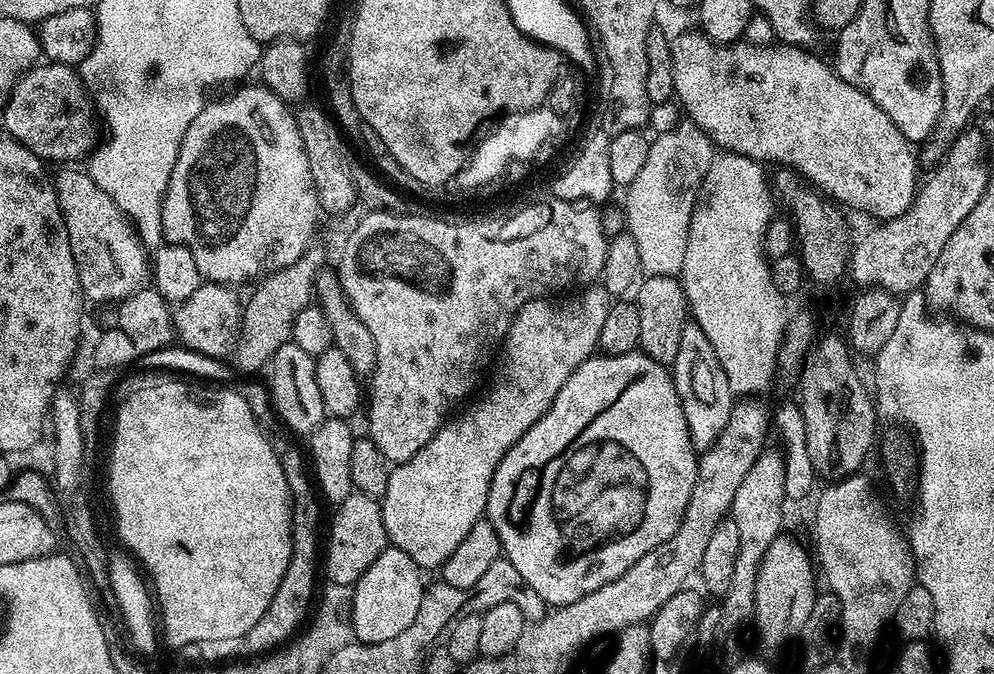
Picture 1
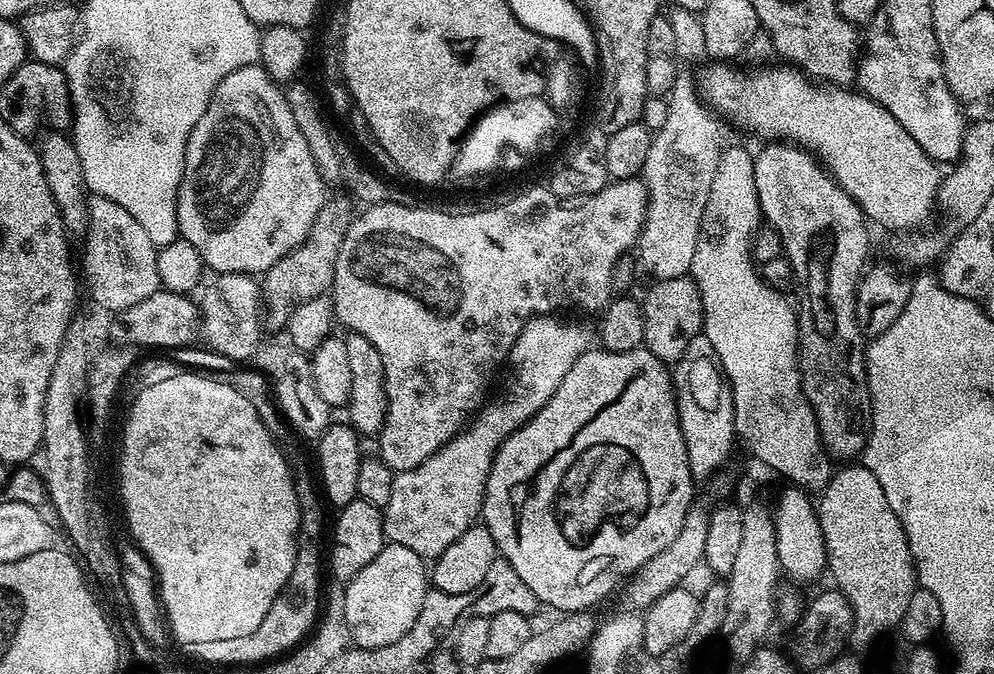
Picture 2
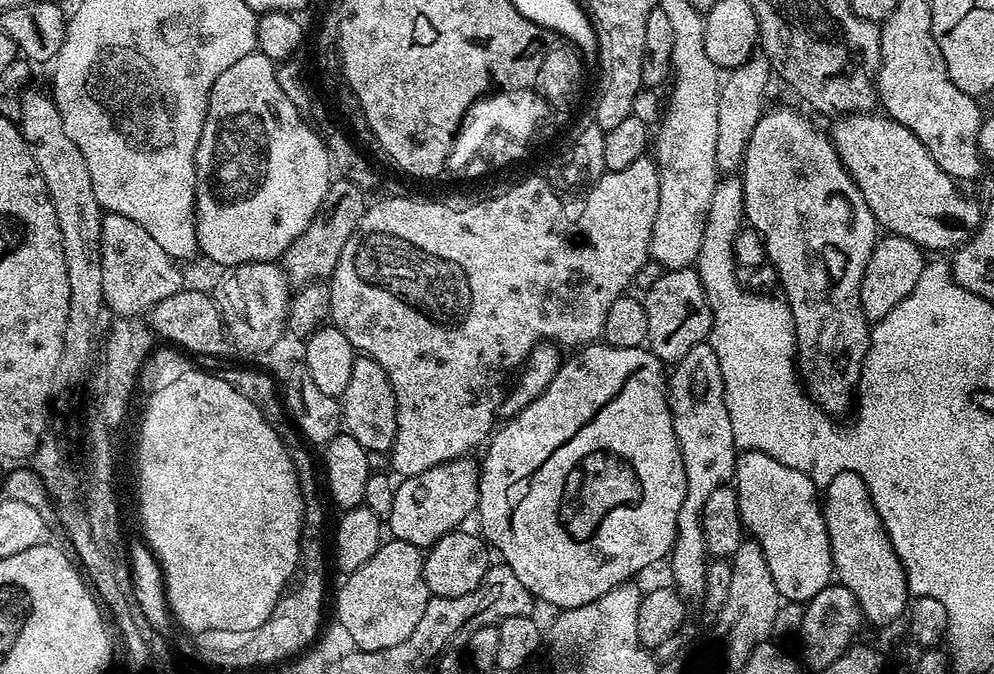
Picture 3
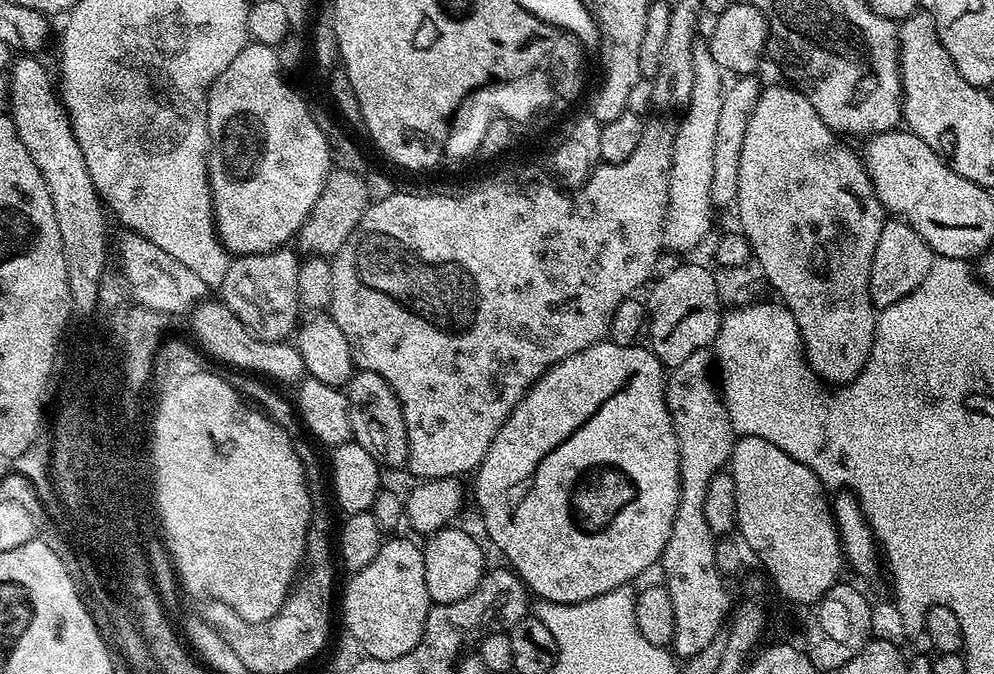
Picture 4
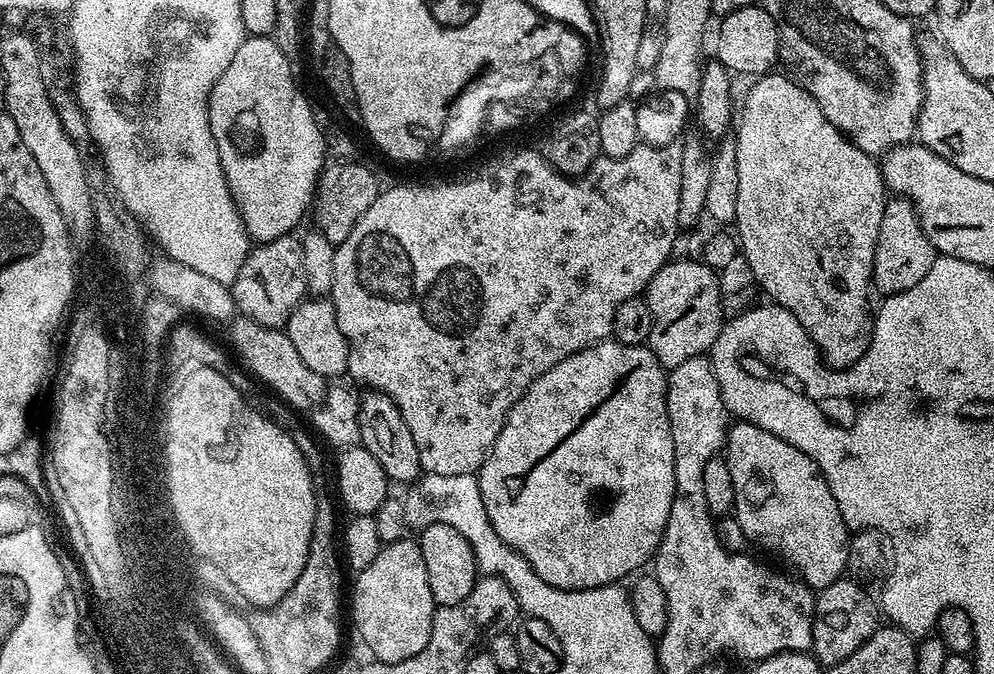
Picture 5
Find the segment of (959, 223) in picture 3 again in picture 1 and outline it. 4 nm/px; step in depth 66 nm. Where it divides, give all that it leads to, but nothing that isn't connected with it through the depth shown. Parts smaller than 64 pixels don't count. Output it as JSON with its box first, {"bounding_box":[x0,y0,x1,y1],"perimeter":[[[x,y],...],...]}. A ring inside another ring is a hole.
{"bounding_box":[671,31,918,222],"perimeter":[[[695,31],[684,32],[671,41],[674,96],[683,115],[698,125],[717,149],[736,152],[768,166],[780,164],[776,166],[799,174],[837,205],[865,212],[876,222],[898,218],[898,214],[910,207],[918,191],[918,156],[913,145],[874,106],[872,99],[850,86],[829,61],[827,64],[795,44],[776,42],[769,46],[737,42],[721,46],[703,31]]]}

